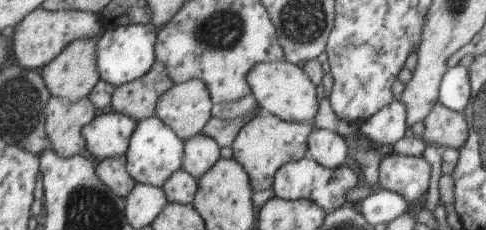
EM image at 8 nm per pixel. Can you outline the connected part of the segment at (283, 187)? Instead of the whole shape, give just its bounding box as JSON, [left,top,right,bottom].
[272,157,358,212]

